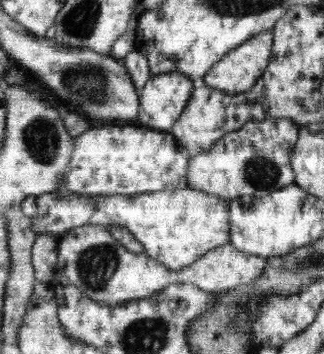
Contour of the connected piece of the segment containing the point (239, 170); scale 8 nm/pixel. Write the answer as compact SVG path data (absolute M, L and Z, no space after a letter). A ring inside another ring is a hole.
M249 118L245 124L241 124L241 128L229 132L217 140L209 151L198 157L190 158L185 179L187 188L213 194L227 199L229 202L246 195L251 197L269 196L269 194L282 190L283 187L293 183L294 175L290 168L290 157L297 140L298 126L289 119L265 118L265 120L255 120Z

